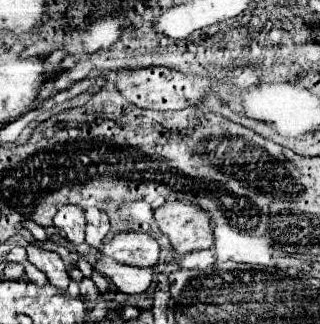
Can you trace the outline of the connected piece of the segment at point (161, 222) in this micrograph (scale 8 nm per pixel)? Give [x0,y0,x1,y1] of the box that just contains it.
[153,202,213,256]

